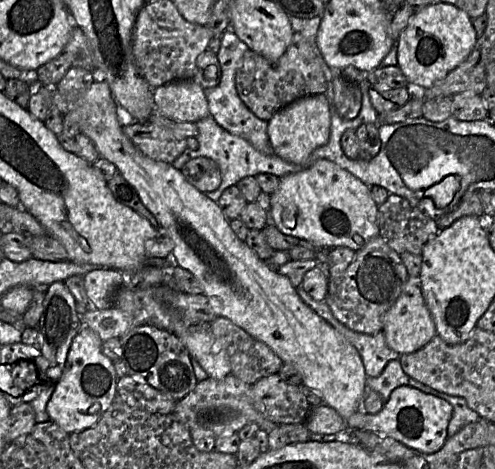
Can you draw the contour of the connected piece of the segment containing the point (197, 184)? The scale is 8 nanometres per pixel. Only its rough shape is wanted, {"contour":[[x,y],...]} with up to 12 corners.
{"contour":[[207,157],[187,161],[180,171],[202,193],[221,183],[219,166]]}

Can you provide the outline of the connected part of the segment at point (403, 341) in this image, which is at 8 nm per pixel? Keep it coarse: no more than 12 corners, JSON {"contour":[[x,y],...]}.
{"contour":[[408,277],[383,318],[387,345],[401,354],[437,334],[418,278]]}

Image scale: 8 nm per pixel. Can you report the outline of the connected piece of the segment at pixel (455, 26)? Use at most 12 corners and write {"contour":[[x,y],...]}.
{"contour":[[431,3],[397,41],[409,84],[429,88],[471,53],[466,12]]}

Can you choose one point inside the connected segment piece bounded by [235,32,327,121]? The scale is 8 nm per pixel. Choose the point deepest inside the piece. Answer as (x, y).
(265, 86)

